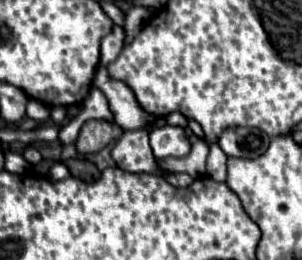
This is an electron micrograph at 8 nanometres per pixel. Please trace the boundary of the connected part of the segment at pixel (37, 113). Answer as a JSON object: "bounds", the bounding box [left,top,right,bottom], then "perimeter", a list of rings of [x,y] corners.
{"bounds":[27,99,49,121],"perimeter":[[[29,99],[27,103],[27,117],[35,119],[35,121],[47,121],[49,119],[49,107],[45,107],[43,103]]]}

